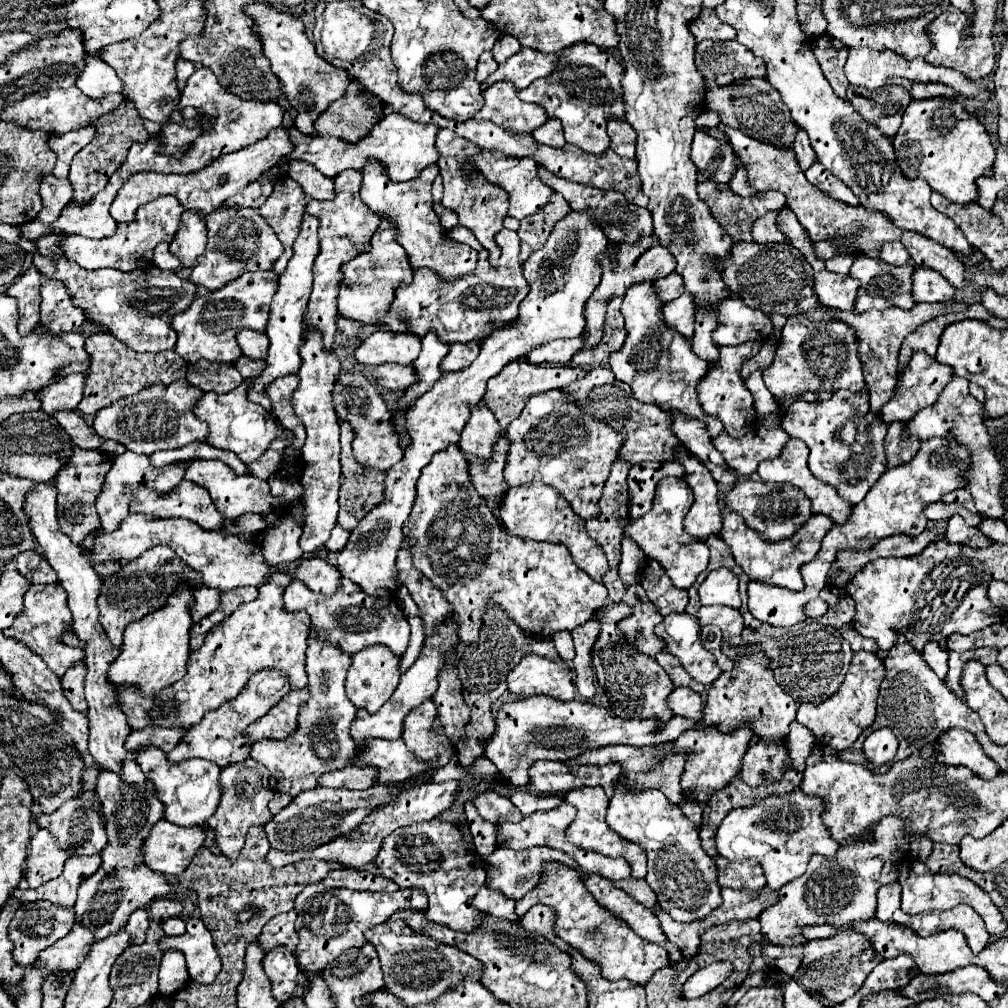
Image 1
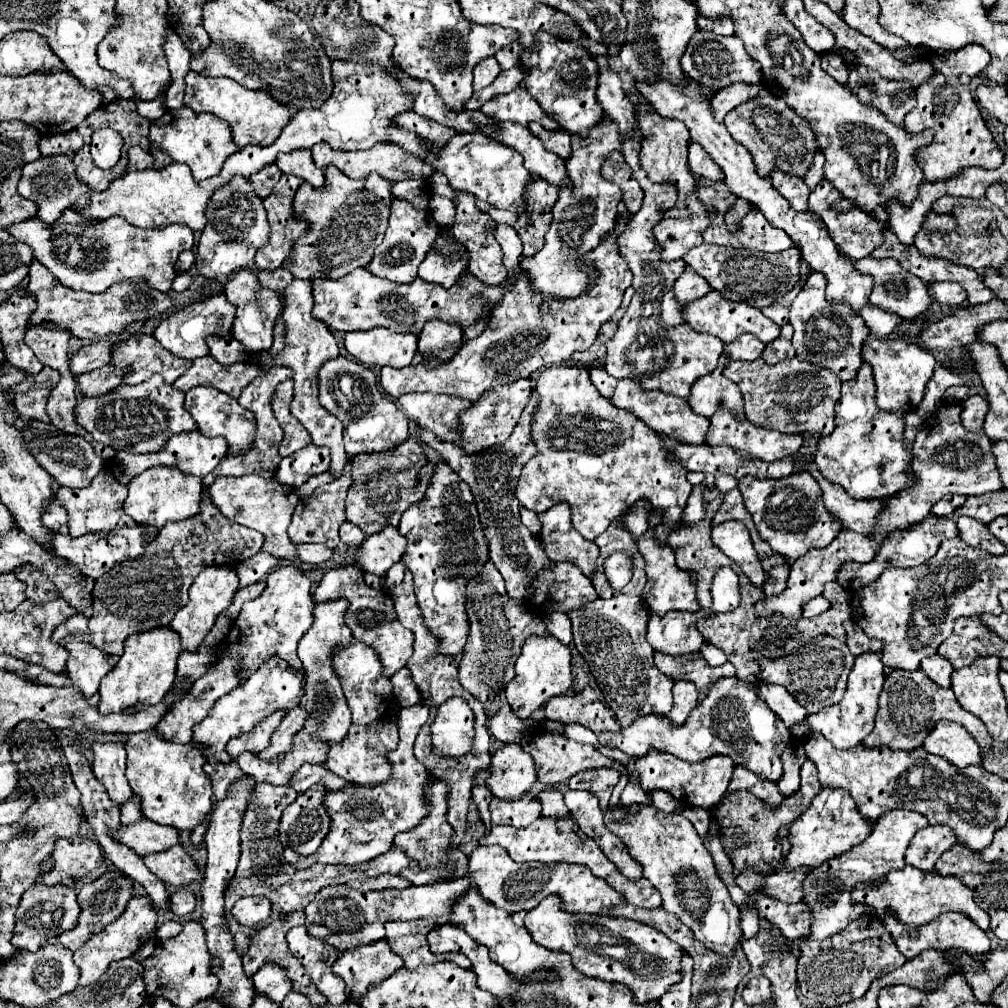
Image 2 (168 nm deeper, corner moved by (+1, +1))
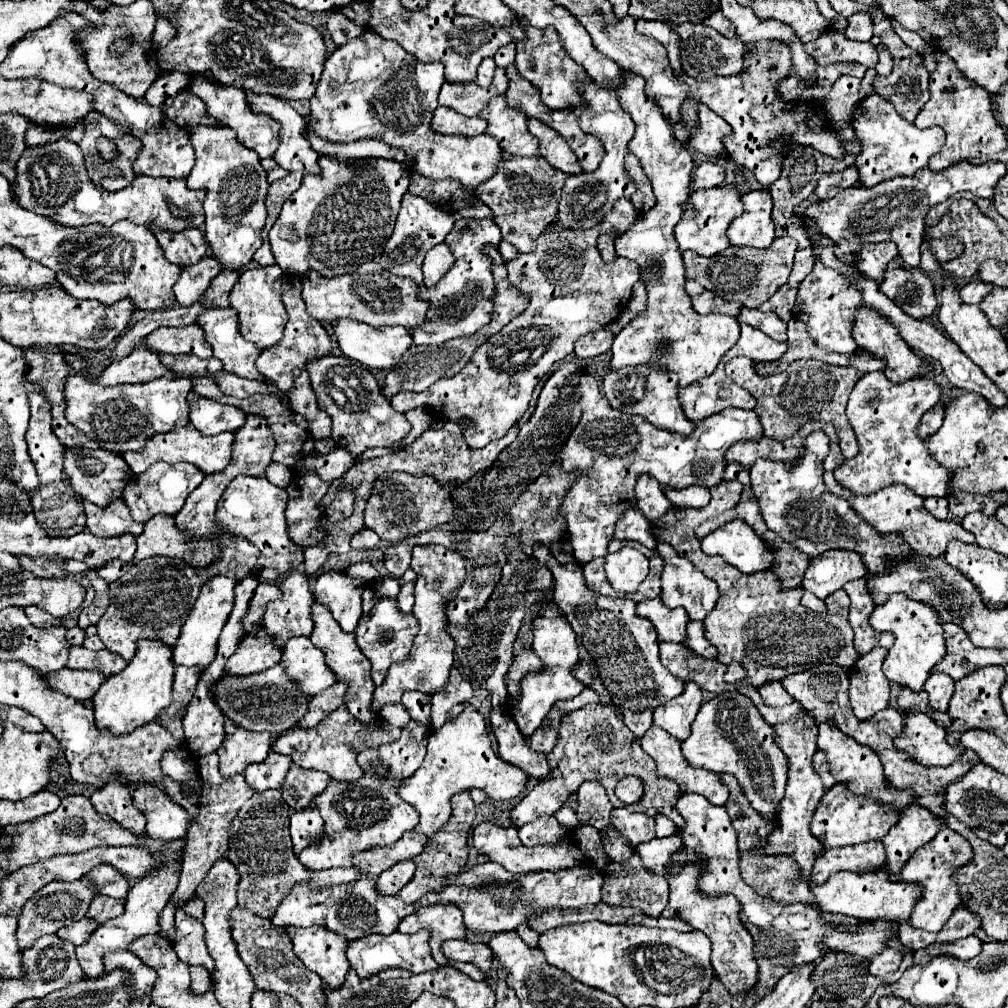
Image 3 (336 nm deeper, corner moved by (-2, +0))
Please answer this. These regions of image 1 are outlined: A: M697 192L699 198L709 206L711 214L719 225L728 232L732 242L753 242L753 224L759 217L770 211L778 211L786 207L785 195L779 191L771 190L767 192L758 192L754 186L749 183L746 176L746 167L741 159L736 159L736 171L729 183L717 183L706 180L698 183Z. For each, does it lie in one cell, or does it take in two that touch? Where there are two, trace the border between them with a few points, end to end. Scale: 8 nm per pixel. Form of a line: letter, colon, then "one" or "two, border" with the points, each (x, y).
A: two, border (728, 183), (728, 186), (741, 196), (760, 193)

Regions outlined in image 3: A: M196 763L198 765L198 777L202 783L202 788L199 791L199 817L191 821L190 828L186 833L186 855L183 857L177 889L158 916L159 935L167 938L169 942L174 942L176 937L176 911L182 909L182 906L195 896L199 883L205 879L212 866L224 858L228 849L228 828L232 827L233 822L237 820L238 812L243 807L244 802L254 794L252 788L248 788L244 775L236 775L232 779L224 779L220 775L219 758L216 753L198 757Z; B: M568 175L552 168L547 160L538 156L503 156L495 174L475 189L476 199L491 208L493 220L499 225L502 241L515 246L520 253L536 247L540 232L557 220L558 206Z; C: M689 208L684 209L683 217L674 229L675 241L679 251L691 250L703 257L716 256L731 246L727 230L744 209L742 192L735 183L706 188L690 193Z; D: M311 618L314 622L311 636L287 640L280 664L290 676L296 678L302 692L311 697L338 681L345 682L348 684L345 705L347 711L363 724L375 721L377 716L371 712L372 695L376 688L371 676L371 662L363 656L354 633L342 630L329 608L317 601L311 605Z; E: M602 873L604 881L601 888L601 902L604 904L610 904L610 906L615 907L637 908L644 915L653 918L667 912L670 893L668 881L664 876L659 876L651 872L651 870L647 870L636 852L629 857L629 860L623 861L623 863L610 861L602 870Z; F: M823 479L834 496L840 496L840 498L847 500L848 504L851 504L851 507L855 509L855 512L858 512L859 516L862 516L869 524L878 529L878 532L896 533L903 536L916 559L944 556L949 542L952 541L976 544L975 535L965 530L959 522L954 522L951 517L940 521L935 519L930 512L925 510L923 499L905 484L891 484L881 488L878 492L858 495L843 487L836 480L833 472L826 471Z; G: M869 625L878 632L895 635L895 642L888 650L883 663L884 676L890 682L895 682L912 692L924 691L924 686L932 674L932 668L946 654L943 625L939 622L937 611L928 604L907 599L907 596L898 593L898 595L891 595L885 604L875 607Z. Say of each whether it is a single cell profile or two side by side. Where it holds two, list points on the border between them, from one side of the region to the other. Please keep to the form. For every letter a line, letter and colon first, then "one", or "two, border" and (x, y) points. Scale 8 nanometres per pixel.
A: one
B: one
C: one
D: two, border (310, 637), (309, 639), (322, 652), (324, 662), (337, 681)
E: one
F: one
G: one

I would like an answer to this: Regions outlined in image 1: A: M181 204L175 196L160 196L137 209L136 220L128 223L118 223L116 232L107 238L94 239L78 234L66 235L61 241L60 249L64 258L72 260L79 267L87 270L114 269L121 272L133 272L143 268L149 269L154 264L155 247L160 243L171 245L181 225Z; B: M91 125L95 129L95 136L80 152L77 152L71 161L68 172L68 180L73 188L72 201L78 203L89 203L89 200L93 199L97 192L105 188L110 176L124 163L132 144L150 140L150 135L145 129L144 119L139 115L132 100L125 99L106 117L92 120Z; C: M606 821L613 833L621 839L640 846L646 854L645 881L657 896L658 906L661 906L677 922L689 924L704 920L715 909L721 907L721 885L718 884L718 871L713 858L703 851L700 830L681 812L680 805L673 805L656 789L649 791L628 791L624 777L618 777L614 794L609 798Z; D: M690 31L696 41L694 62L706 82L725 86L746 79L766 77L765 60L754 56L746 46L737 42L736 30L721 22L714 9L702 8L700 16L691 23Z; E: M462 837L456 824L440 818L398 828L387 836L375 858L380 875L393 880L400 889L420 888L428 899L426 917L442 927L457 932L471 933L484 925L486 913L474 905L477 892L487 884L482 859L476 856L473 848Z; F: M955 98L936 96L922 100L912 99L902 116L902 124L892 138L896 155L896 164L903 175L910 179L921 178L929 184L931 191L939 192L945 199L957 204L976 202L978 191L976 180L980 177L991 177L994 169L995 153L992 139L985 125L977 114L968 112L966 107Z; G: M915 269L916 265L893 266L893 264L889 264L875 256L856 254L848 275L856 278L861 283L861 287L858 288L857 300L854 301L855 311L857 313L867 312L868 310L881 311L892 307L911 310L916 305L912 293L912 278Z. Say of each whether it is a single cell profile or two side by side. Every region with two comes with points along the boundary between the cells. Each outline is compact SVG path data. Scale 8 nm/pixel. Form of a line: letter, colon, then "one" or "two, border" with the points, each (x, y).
A: one
B: one
C: one
D: two, border (735, 39), (705, 39), (696, 43)
E: one
F: one
G: one

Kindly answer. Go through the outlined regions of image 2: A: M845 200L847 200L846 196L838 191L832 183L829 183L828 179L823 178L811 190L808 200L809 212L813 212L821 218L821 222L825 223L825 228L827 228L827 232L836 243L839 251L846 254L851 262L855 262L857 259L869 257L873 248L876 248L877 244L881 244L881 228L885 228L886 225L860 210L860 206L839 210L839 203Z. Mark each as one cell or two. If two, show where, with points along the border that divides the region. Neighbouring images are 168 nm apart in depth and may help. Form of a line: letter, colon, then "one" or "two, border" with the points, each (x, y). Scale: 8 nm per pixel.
A: one

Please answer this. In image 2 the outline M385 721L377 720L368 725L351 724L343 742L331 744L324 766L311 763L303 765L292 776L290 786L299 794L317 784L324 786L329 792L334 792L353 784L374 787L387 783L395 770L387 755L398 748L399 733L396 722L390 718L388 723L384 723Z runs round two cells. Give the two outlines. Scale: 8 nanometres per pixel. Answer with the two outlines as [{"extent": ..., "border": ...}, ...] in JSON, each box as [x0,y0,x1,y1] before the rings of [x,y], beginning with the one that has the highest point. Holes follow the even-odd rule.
[{"extent":[324,718,399,787],"border":[[[390,718],[388,723],[385,721],[377,720],[368,725],[351,724],[343,742],[331,744],[324,767],[355,785],[374,787],[387,783],[395,770],[387,755],[398,748],[399,733],[396,722]]]},{"extent":[290,763,353,794],"border":[[[307,763],[292,776],[290,786],[299,794],[317,784],[324,786],[329,792],[340,791],[353,785],[322,765]]]}]

